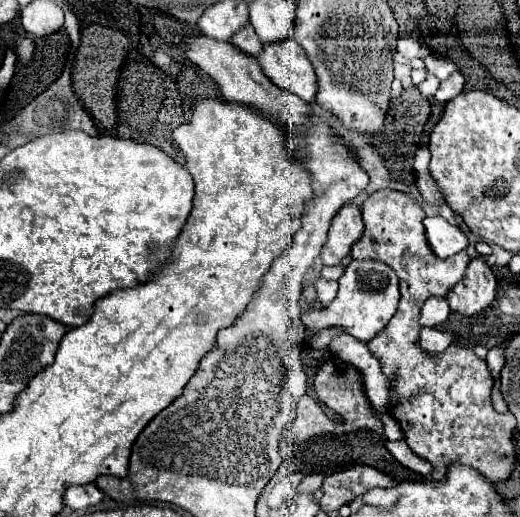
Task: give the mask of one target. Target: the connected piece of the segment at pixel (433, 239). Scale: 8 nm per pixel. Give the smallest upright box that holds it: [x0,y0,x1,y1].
[424,216,468,260]

